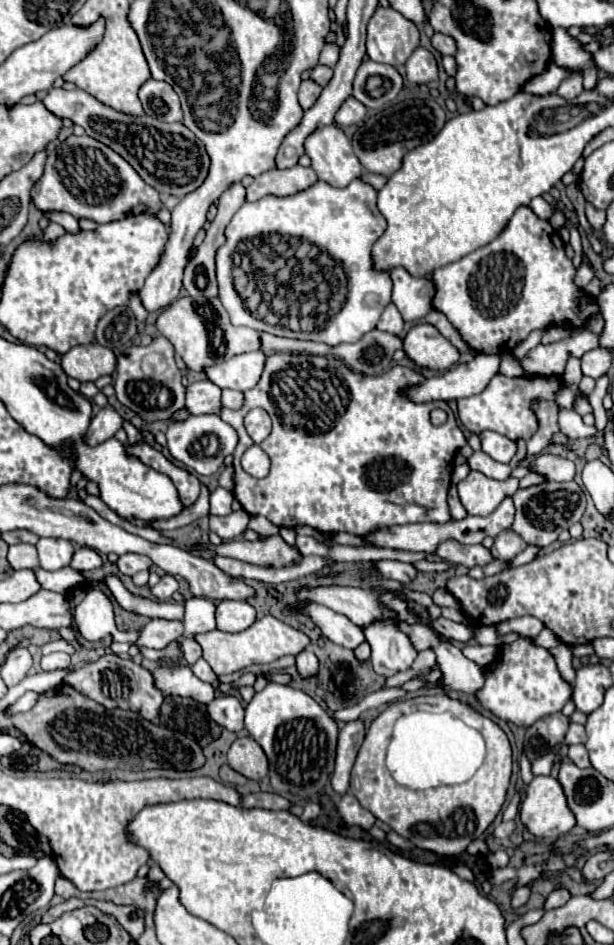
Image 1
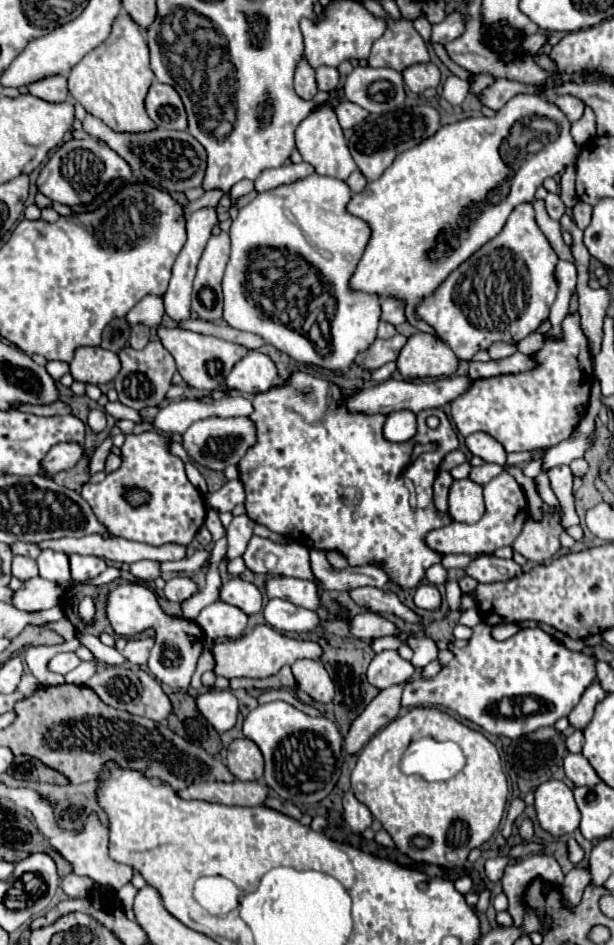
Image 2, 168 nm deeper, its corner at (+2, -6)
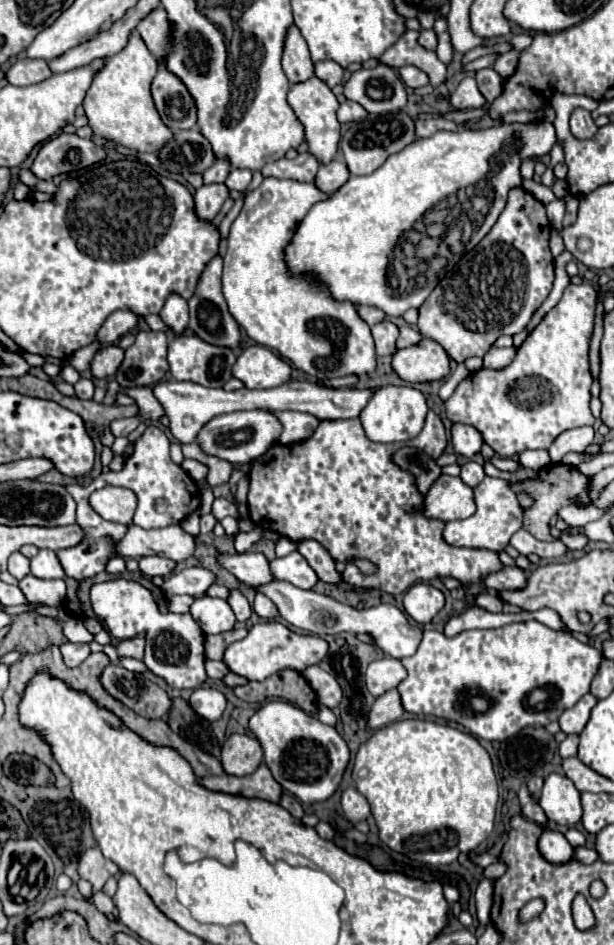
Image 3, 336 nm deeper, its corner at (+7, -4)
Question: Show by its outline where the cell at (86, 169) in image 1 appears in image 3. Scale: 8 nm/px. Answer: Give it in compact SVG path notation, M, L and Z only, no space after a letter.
M60 133L42 143L30 171L38 179L52 179L58 173L72 173L78 169L86 169L96 161L106 157L104 149L96 147L94 141L82 139L78 135Z

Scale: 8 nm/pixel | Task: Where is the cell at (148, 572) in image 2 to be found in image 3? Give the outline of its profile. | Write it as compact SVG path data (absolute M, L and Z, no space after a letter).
M142 557L140 559L140 571L148 577L154 577L154 575L166 577L174 571L174 567L176 567L176 561L170 561L166 557Z

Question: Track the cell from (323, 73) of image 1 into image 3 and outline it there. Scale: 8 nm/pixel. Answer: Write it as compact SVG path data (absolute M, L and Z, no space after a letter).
M320 61L316 65L316 77L320 77L328 87L340 85L342 75L344 75L344 69L334 61Z

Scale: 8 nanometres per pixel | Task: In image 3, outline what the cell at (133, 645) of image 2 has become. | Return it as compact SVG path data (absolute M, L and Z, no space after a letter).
M132 637L132 639L120 641L118 643L118 655L120 657L142 659L144 657L144 639L142 637Z

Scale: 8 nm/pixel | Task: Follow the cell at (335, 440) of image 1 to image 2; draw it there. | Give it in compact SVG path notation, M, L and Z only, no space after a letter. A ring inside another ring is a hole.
M291 371L289 379L283 381L281 385L275 385L271 387L269 391L265 393L257 393L253 397L253 413L249 415L249 419L255 423L255 445L249 447L247 455L239 461L239 479L245 487L245 509L247 509L247 517L253 519L255 523L261 523L265 527L269 527L271 531L283 535L283 537L289 537L297 543L303 543L305 547L309 549L323 549L323 551L339 551L341 555L345 555L345 559L349 561L349 565L381 565L381 569L385 569L385 573L391 577L393 583L405 587L405 589L413 589L417 587L417 583L423 579L425 575L425 569L439 563L441 561L441 555L427 549L425 545L425 533L431 531L431 529L439 529L439 527L445 527L447 523L451 523L451 517L449 515L443 515L437 511L435 503L433 503L433 483L435 483L435 475L439 473L439 465L443 461L443 457L457 449L459 441L457 441L457 435L447 419L447 415L441 411L441 409L427 409L427 411L421 411L419 413L419 431L415 433L415 439L409 439L407 443L387 443L387 439L383 439L383 419L387 419L385 415L351 415L351 411L347 411L347 407L343 407L343 389L337 385L337 383L331 383L331 381L325 381L325 379L319 379L311 373L303 373L303 371ZM429 415L437 415L441 425L437 429L431 429L427 427L425 419ZM415 443L435 443L437 449L435 451L429 451L429 453L421 453L417 459L411 459L411 453L413 453L413 447Z

